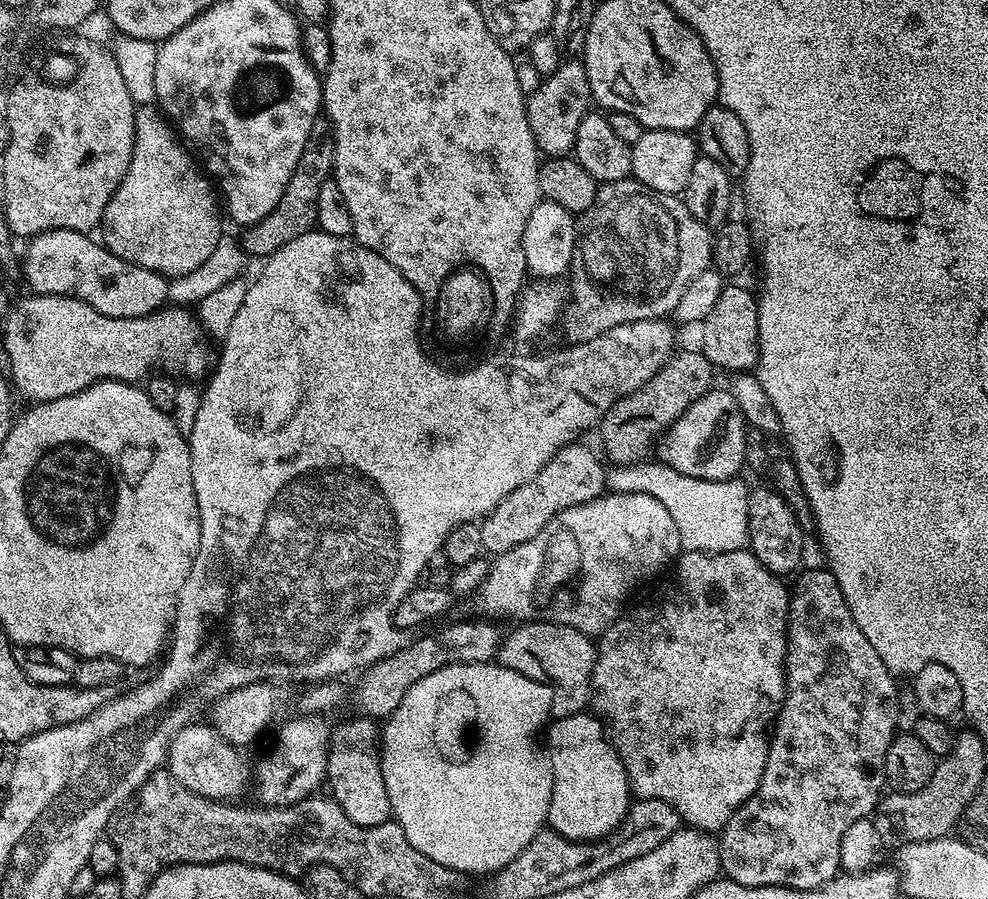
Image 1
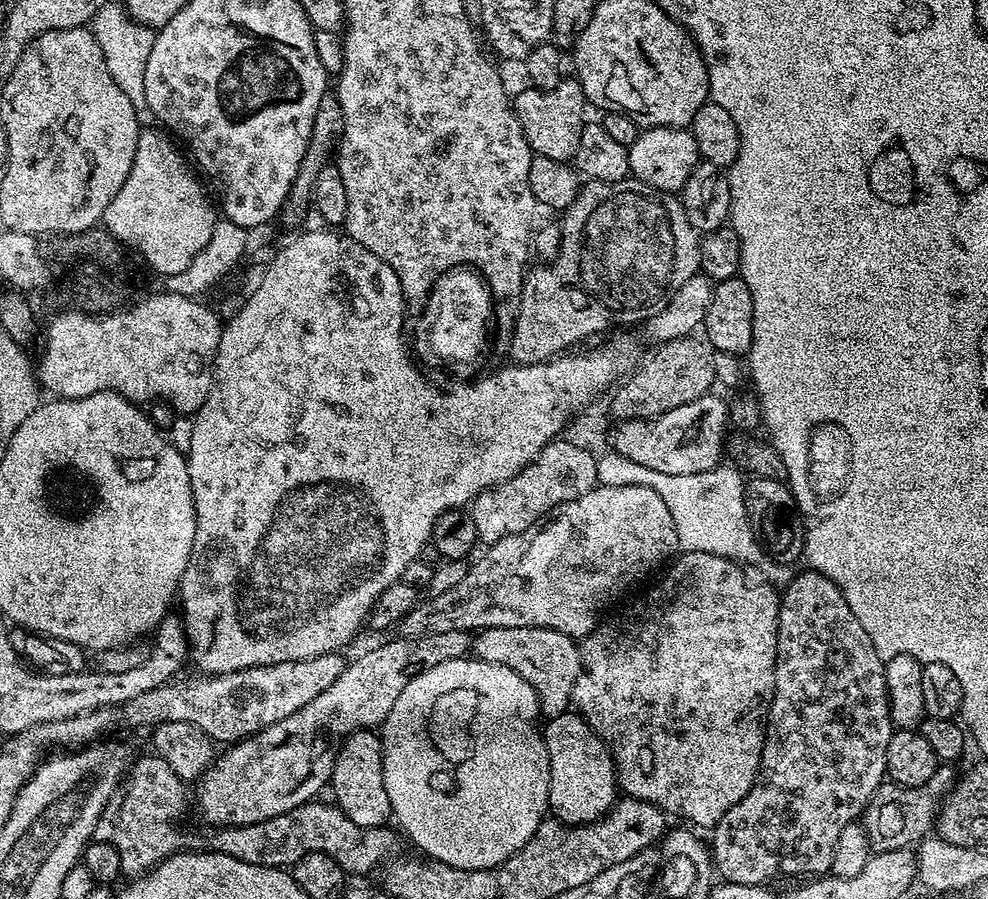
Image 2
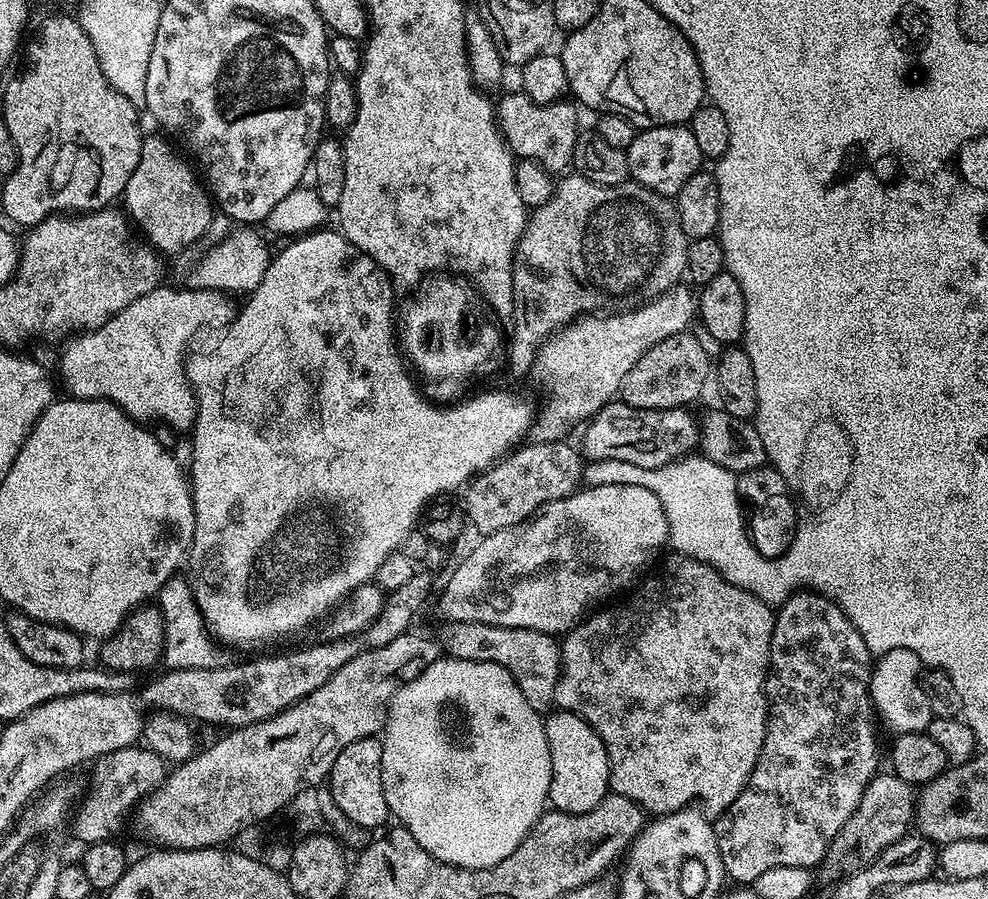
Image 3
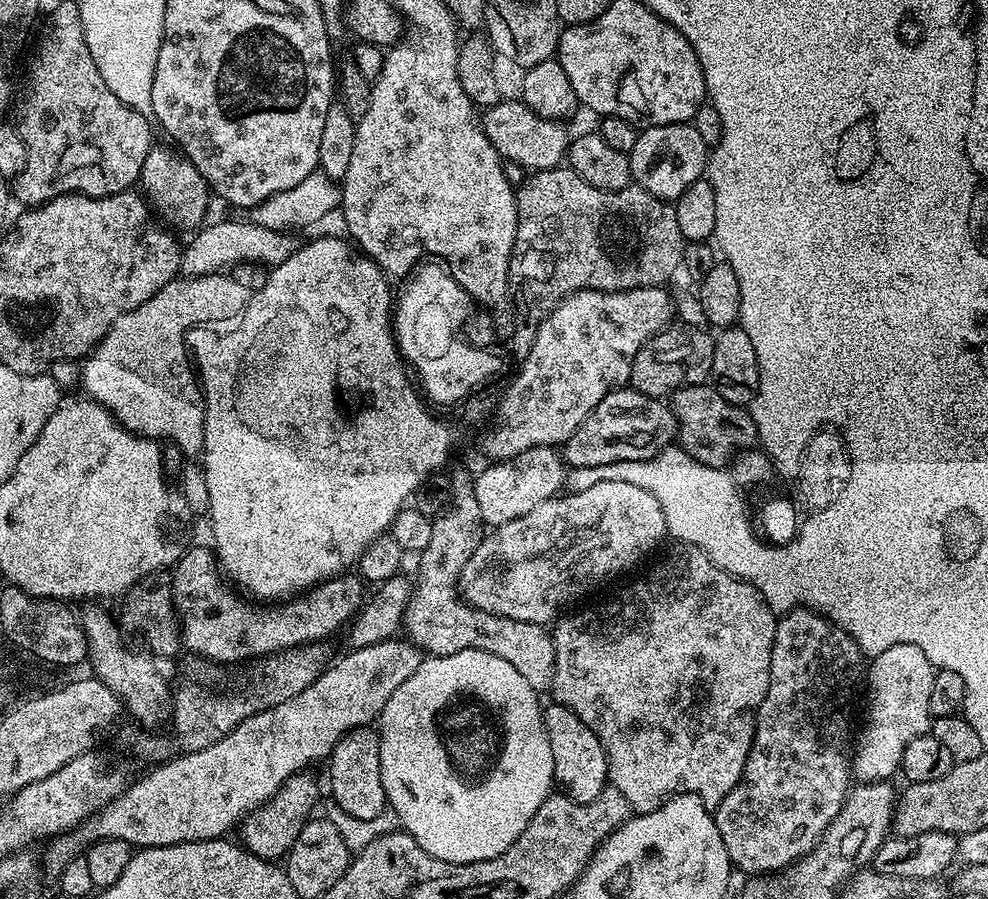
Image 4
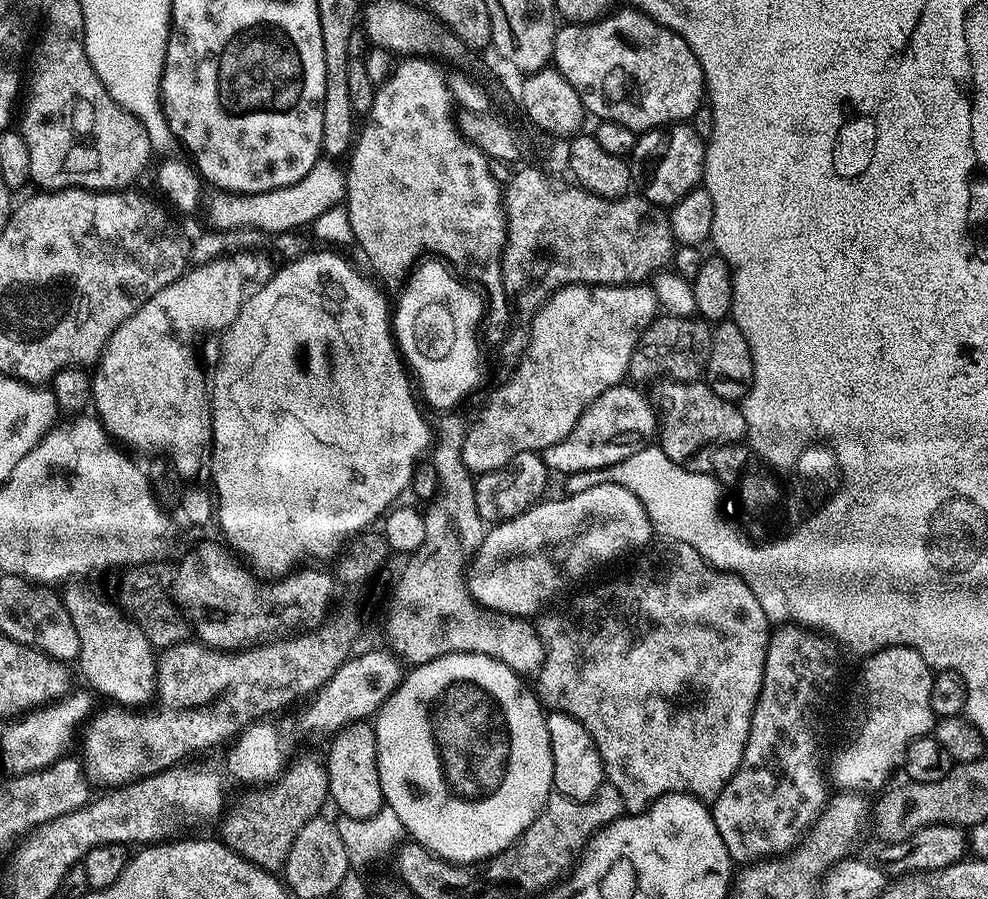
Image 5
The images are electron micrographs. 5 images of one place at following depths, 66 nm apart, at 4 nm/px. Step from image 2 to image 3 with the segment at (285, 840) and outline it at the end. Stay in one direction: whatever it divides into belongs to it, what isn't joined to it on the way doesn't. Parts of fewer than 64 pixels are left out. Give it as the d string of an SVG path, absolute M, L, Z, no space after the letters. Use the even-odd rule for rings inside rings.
M143 746L114 750L95 761L91 768L92 789L84 801L79 801L78 811L74 816L74 832L76 828L84 842L119 837L119 832L123 830L127 820L129 823L136 805L141 800L146 800L166 775L166 761Z

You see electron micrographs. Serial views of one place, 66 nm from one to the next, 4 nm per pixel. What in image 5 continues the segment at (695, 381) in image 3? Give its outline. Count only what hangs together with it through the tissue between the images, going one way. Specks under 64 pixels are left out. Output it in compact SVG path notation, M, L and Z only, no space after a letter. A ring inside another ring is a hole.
M661 315L644 329L634 357L635 371L640 371L644 376L656 376L652 378L695 381L705 375L711 341L712 328L709 321L695 315L688 317Z

